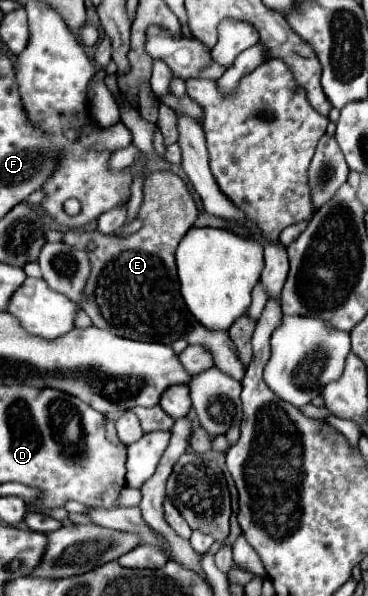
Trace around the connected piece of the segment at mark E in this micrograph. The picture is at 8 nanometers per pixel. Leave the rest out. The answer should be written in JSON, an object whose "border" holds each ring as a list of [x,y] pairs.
{"border":[[[169,170],[147,174],[143,180],[143,204],[137,218],[143,226],[127,238],[103,236],[99,230],[85,232],[81,228],[65,232],[63,242],[75,244],[75,248],[91,246],[91,276],[83,292],[81,308],[87,312],[93,326],[123,338],[161,344],[173,344],[183,338],[187,344],[207,348],[217,368],[241,382],[245,368],[237,358],[235,344],[227,336],[227,330],[209,332],[209,328],[203,328],[203,324],[187,312],[179,292],[175,248],[197,220],[197,206],[185,182]]]}

